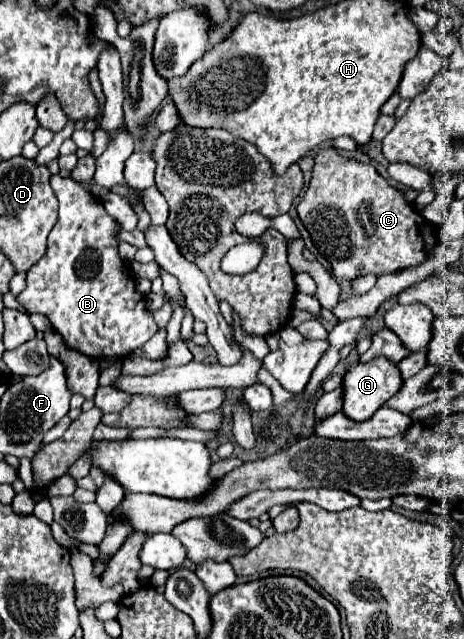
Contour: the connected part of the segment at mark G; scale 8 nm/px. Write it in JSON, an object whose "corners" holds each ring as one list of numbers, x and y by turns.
{"corners":[[386,357,380,359,372,359,368,363,356,363,352,365,342,381,342,395,344,395,344,407,342,413,346,417,350,417,352,421,366,421,370,419,392,395,398,393,398,389,402,387,402,377,398,367,388,361]]}

